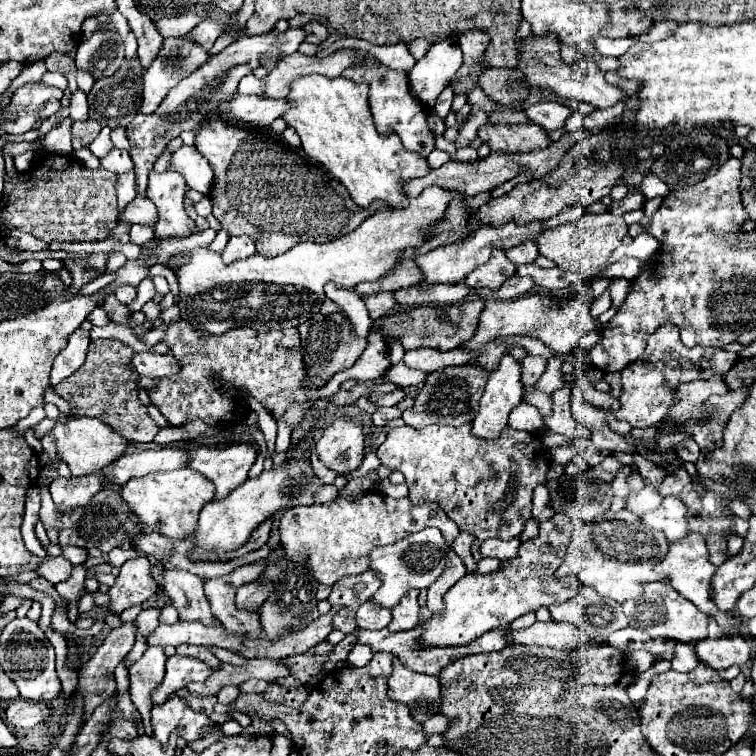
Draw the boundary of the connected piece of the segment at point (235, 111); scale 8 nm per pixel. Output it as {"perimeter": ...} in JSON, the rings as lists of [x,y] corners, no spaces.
{"perimeter":[[[234,94],[234,98],[228,102],[226,116],[228,120],[234,120],[238,124],[246,124],[246,126],[250,124],[254,128],[262,128],[262,126],[270,126],[286,110],[288,110],[286,100]]]}

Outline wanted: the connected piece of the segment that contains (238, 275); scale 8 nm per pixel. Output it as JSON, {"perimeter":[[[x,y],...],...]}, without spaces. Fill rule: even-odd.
{"perimeter":[[[428,186],[426,190],[422,190],[420,196],[412,198],[406,208],[374,212],[354,232],[338,240],[324,244],[300,242],[288,252],[274,258],[254,254],[246,260],[226,264],[220,252],[214,252],[206,246],[194,248],[188,254],[172,256],[166,266],[178,278],[180,294],[176,306],[180,308],[180,318],[196,330],[206,330],[206,324],[210,324],[212,336],[242,326],[258,332],[290,326],[298,328],[320,310],[326,298],[322,290],[326,282],[354,288],[354,284],[358,282],[378,280],[394,268],[394,262],[404,248],[422,246],[422,230],[444,216],[444,210],[452,198],[462,196],[442,190],[438,186]],[[178,258],[184,258],[186,262],[182,262],[180,266],[172,266],[170,262]]]}

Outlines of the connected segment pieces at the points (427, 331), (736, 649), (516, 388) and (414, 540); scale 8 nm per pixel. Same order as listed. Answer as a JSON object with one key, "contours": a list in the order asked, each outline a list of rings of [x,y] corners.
{"contours":[[[[472,300],[472,302],[462,302],[454,306],[420,306],[420,308],[410,308],[410,310],[400,310],[392,312],[386,318],[382,318],[382,324],[378,332],[382,334],[386,348],[388,340],[398,340],[404,350],[420,350],[420,348],[436,348],[440,352],[448,352],[458,348],[462,342],[470,340],[476,332],[478,326],[478,316],[484,308],[484,300]]],[[[710,618],[708,638],[696,644],[698,658],[716,670],[730,668],[734,664],[744,666],[750,660],[750,652],[750,644],[740,634],[726,636],[726,632],[722,632],[718,624],[714,624],[714,618]]],[[[504,356],[496,372],[490,374],[486,390],[480,400],[480,410],[472,422],[472,434],[478,438],[498,438],[508,424],[508,414],[522,400],[520,362]]],[[[424,528],[422,532],[410,534],[408,538],[390,544],[390,546],[378,546],[368,554],[368,562],[370,562],[370,570],[382,580],[380,590],[376,592],[376,596],[370,598],[370,602],[374,606],[382,606],[382,608],[394,608],[400,598],[416,588],[428,588],[444,570],[446,558],[444,558],[444,550],[446,550],[446,542],[440,534],[438,528]]]]}

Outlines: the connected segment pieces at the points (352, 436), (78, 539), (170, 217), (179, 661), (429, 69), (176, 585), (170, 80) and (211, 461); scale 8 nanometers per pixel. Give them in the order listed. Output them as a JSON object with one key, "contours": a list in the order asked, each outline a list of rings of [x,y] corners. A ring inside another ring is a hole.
{"contours":[[[[350,418],[332,420],[332,424],[324,428],[322,438],[316,442],[320,462],[338,474],[356,470],[364,458],[364,448],[362,428]]],[[[102,490],[96,496],[96,504],[90,502],[84,508],[78,508],[76,512],[62,514],[60,518],[60,544],[80,546],[80,548],[92,548],[96,546],[102,552],[110,552],[120,542],[126,542],[130,534],[140,534],[136,516],[130,514],[130,508],[120,498],[116,490]]],[[[150,172],[148,182],[148,198],[158,208],[158,222],[156,222],[156,236],[190,236],[198,232],[192,220],[184,212],[184,194],[188,186],[184,176],[178,172]]],[[[178,654],[170,656],[166,662],[166,676],[152,694],[154,704],[162,704],[166,698],[170,698],[172,692],[176,692],[178,688],[184,688],[188,682],[206,680],[212,672],[214,668],[208,668],[208,664],[198,658],[178,656]]],[[[444,40],[434,44],[422,60],[416,62],[410,76],[410,92],[422,104],[432,108],[440,92],[448,86],[456,70],[462,66],[462,50],[458,42]]],[[[164,570],[164,590],[176,606],[180,620],[200,620],[204,624],[218,624],[212,616],[204,596],[202,578],[188,570]]],[[[182,36],[182,38],[164,38],[164,44],[156,56],[156,60],[150,64],[150,68],[144,72],[144,100],[140,112],[154,112],[160,102],[166,98],[166,94],[180,82],[184,80],[190,72],[194,72],[198,66],[202,66],[208,60],[208,52],[196,44],[192,38]]],[[[230,444],[224,448],[198,446],[188,452],[188,468],[206,476],[214,486],[214,500],[226,498],[236,486],[248,478],[248,470],[256,460],[252,444]]]]}

